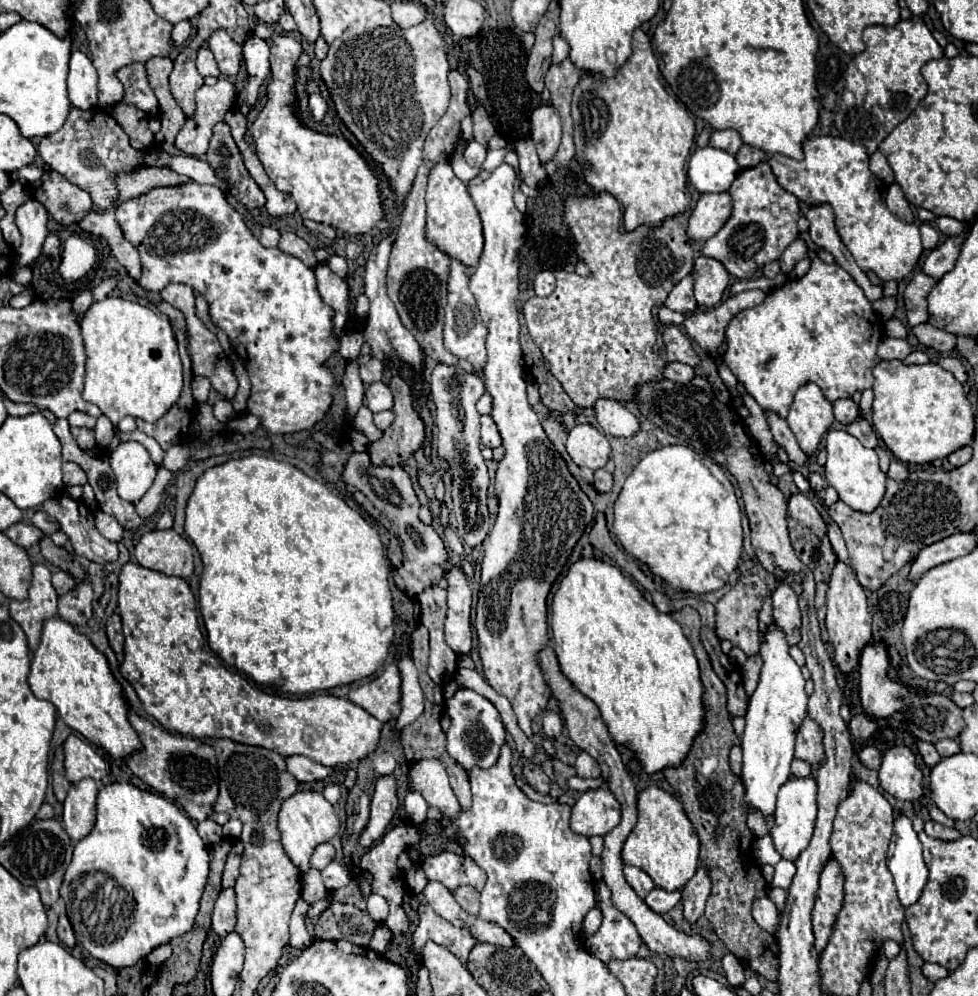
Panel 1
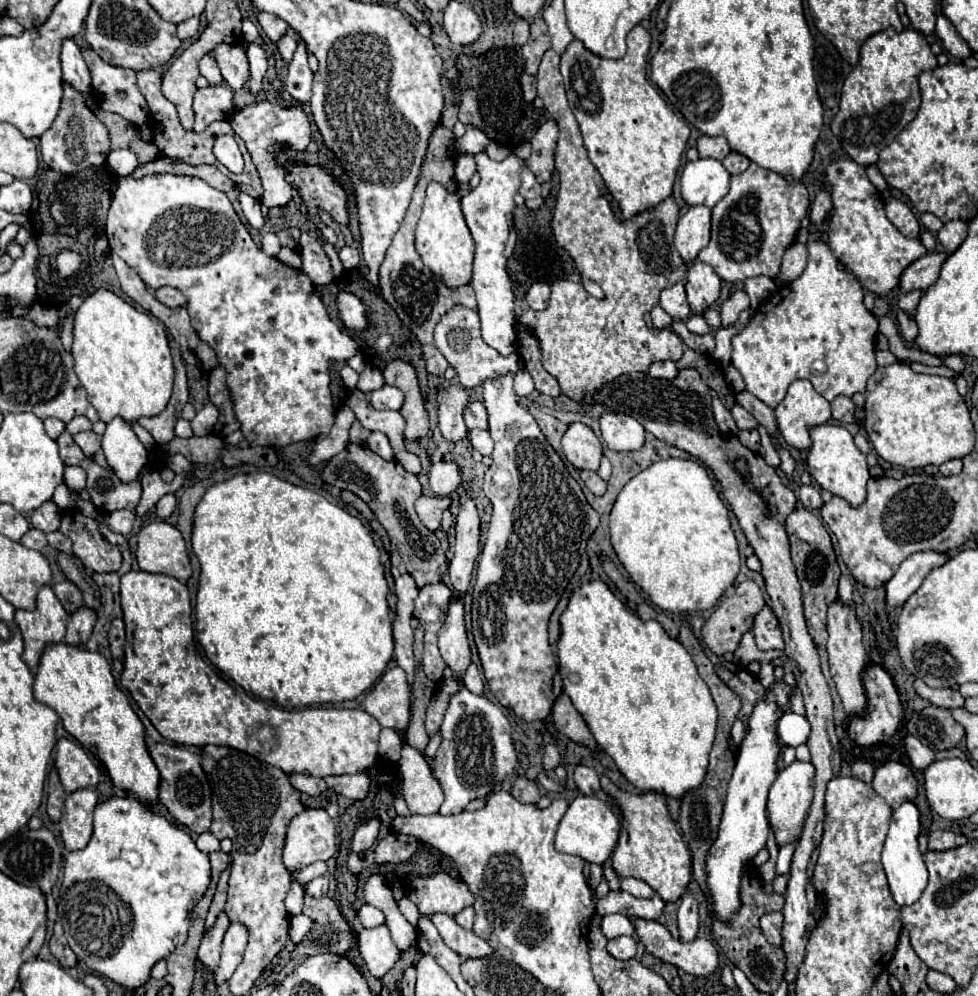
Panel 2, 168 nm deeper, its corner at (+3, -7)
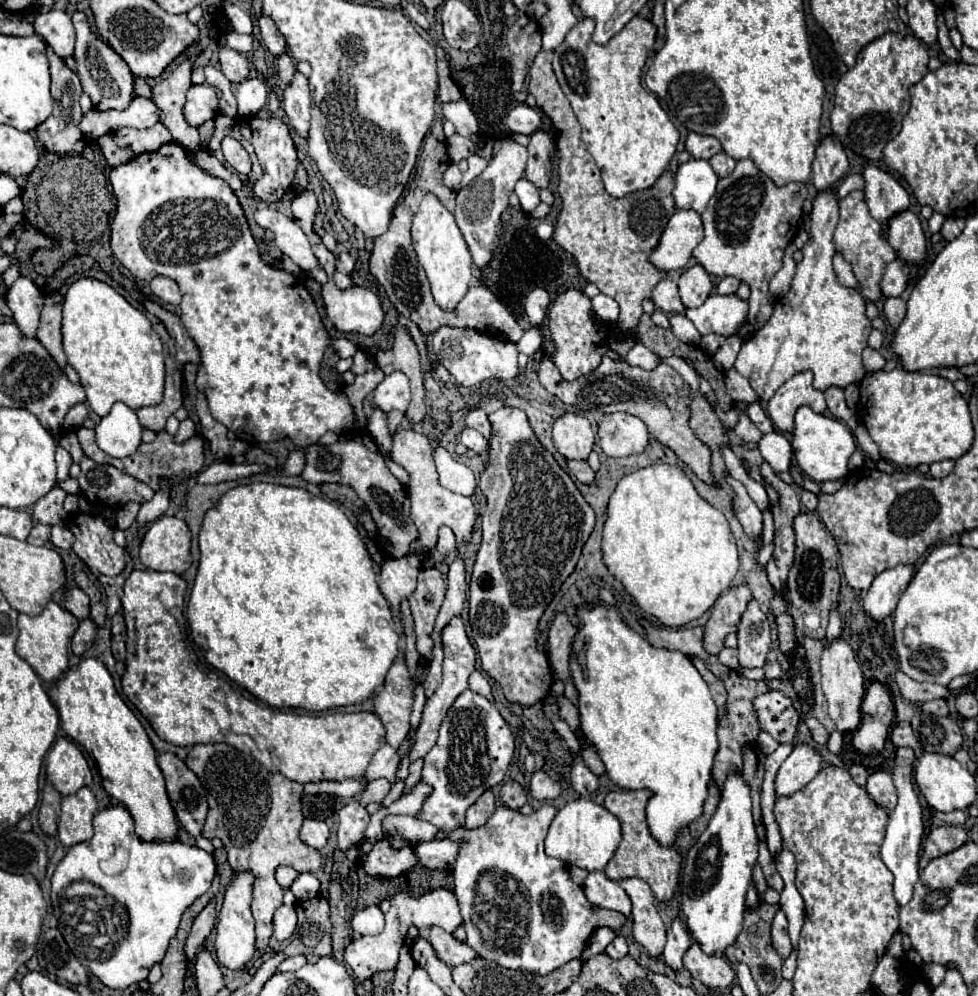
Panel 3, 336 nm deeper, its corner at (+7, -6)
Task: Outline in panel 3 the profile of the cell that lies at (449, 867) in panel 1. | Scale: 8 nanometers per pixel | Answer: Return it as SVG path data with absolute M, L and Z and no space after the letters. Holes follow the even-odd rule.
M439 888L439 890L433 890L433 892L423 894L421 898L413 898L407 892L401 892L401 894L397 894L391 900L391 908L385 914L385 930L381 934L375 934L375 936L359 936L359 938L355 938L345 948L345 962L353 968L353 972L355 972L355 976L359 980L367 980L375 972L393 970L397 966L399 950L401 950L401 946L405 942L405 936L407 936L407 930L411 926L415 926L417 930L431 928L431 926L439 926L445 932L453 934L455 928L461 922L463 922L463 918L459 914L459 906L455 902L455 894L453 892L449 892L445 888Z

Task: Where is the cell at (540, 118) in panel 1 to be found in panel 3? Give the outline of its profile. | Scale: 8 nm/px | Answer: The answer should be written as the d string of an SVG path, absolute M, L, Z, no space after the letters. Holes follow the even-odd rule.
M537 130L535 134L531 134L531 142L527 148L529 148L529 162L527 162L525 178L533 182L537 188L547 188L553 168L551 164L551 154L555 150L553 138L547 132Z

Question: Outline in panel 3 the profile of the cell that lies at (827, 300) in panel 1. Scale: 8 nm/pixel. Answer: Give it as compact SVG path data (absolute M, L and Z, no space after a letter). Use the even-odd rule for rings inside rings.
M837 188L817 192L811 210L809 240L803 246L803 260L797 264L791 290L777 300L767 326L757 330L739 350L735 370L751 382L761 402L767 402L783 382L801 370L811 370L815 374L813 386L817 390L827 390L829 386L845 388L857 384L865 376L861 352L867 348L871 320L865 316L861 292L841 286L833 272L833 230L837 222Z

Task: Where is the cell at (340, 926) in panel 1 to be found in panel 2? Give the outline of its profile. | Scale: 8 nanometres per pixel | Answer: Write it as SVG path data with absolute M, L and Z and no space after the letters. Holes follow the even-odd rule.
M305 895L303 913L313 919L313 927L305 935L305 939L297 945L297 949L291 953L295 959L317 953L345 955L357 943L349 923L341 915L335 901L329 899L327 895L323 897Z

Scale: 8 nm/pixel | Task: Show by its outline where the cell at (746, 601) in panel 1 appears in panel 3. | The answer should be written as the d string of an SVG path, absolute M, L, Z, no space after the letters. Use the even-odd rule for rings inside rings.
M733 586L725 590L711 610L711 618L705 626L705 650L709 654L719 654L723 648L723 638L737 630L743 610L751 600L747 586Z

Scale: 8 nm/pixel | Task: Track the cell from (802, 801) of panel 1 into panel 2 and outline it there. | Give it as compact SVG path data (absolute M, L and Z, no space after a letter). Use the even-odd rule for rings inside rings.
M795 761L789 767L785 767L779 773L779 779L771 785L769 801L767 801L767 819L769 819L771 829L775 833L777 847L799 841L799 837L803 833L803 827L805 827L809 807L811 807L811 799L813 799L813 779L815 779L813 765Z

